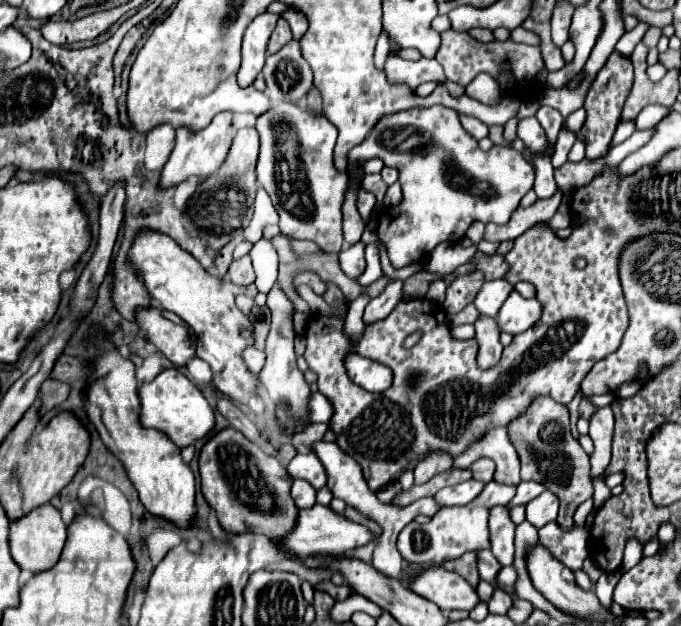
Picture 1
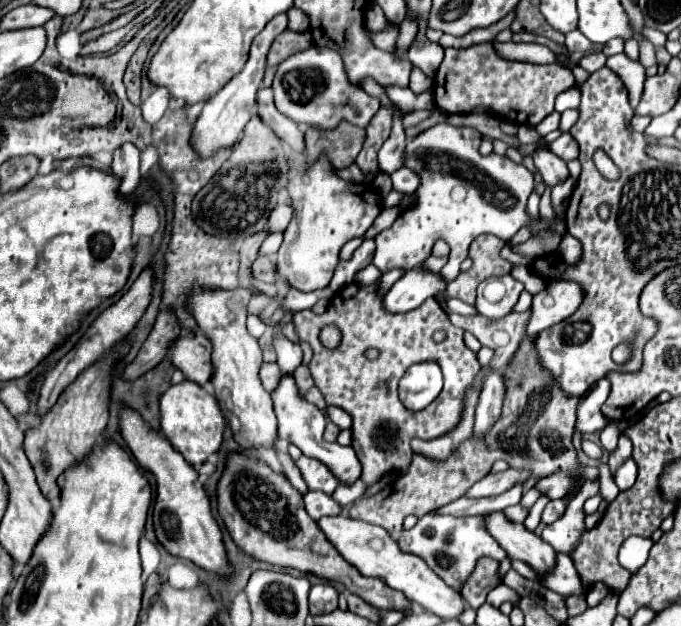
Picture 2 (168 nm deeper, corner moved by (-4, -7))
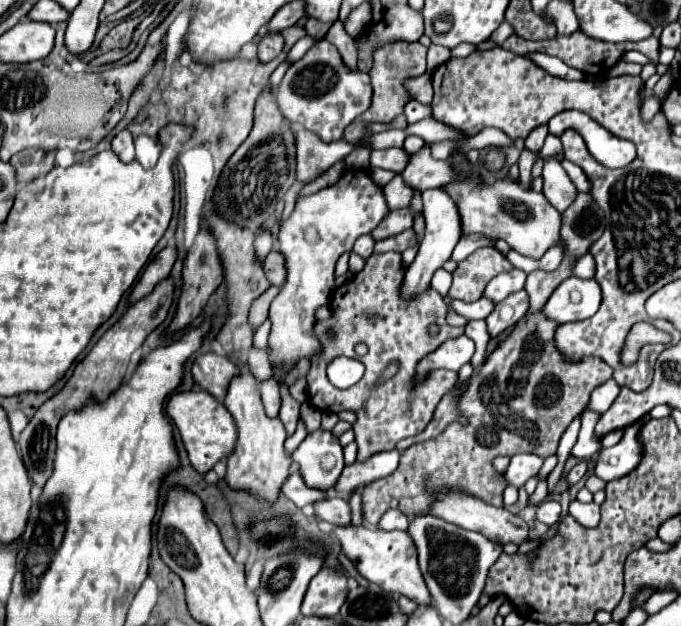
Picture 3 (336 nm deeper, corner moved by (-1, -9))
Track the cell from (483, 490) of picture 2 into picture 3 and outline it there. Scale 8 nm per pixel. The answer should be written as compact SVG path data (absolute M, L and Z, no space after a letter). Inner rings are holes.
M519 453L519 455L513 455L503 477L509 485L515 485L519 489L527 479L531 479L539 473L541 465L543 465L541 457L531 455L531 453Z

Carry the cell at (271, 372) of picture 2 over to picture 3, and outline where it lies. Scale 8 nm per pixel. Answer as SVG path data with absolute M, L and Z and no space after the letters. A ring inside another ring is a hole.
M269 379L261 385L261 401L263 401L267 417L277 417L279 415L281 397L279 397L279 387L273 379Z

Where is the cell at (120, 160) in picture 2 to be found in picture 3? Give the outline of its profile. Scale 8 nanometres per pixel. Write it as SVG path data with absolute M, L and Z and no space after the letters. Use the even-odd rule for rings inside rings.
M127 129L119 131L113 141L111 141L111 149L121 157L121 161L133 161L135 159L135 147L133 147L133 137Z

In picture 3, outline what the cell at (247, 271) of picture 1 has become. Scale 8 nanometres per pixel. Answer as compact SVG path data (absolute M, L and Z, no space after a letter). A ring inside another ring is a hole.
M273 249L265 257L265 275L271 281L271 285L283 285L285 283L285 257L277 249Z

